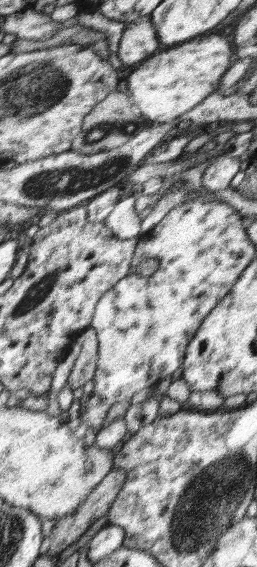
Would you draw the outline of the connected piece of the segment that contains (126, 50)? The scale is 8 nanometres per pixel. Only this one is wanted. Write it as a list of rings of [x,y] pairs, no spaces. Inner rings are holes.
[[[147,17],[126,23],[123,31],[118,43],[118,59],[124,65],[142,63],[164,47],[160,47],[158,34]]]

